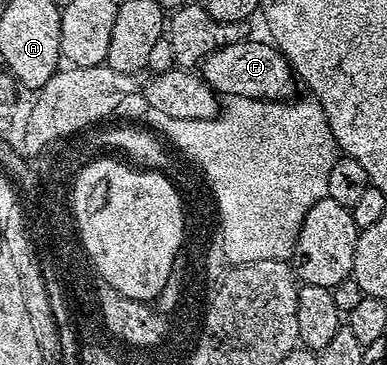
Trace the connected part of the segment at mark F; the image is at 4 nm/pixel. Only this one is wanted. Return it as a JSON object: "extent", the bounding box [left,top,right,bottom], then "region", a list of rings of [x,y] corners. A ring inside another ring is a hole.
{"extent":[199,37,299,100],"region":[[[250,37],[211,53],[201,63],[199,68],[201,78],[205,79],[207,85],[211,85],[221,97],[292,100],[298,94],[299,80],[289,63],[289,58],[272,42],[264,42],[260,43],[256,37]]]}

